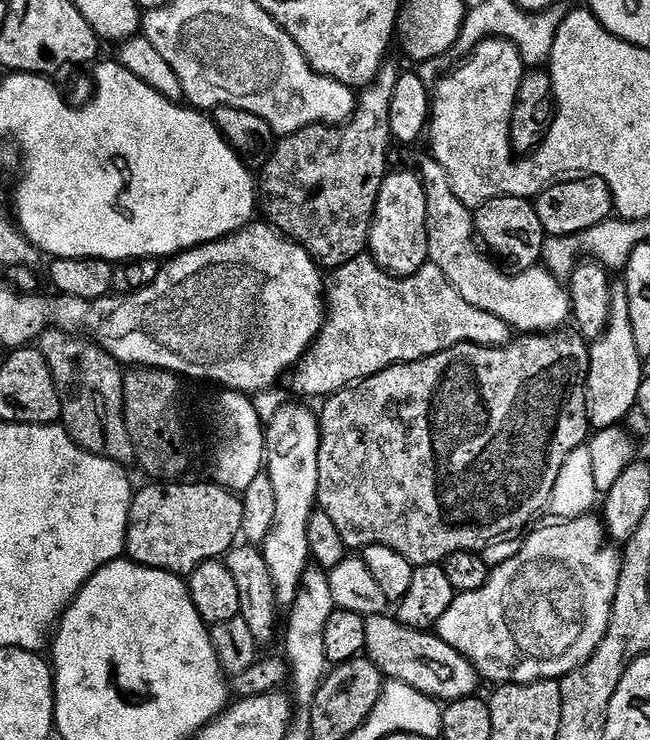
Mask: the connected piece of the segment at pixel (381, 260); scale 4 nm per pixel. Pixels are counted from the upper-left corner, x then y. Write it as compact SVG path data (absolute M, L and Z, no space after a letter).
M392 170L385 176L376 203L376 217L372 219L368 235L368 247L376 265L389 276L415 276L429 263L426 190L415 171Z

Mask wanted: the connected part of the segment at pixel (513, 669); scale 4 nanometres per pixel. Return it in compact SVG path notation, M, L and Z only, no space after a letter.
M577 518L574 520L560 520L548 524L545 528L540 528L524 544L524 549L517 556L512 556L509 560L504 560L500 565L493 567L488 574L486 586L482 590L473 592L461 592L456 600L442 614L438 625L438 635L442 637L454 650L458 650L463 656L476 667L477 673L488 680L493 680L493 685L502 684L535 684L537 680L555 680L559 681L565 676L571 676L581 666L588 663L596 655L596 649L604 641L608 634L612 622L612 613L616 606L616 595L620 589L620 574L624 570L622 552L615 543L610 542L610 536L606 531L606 525L603 519L596 518Z

